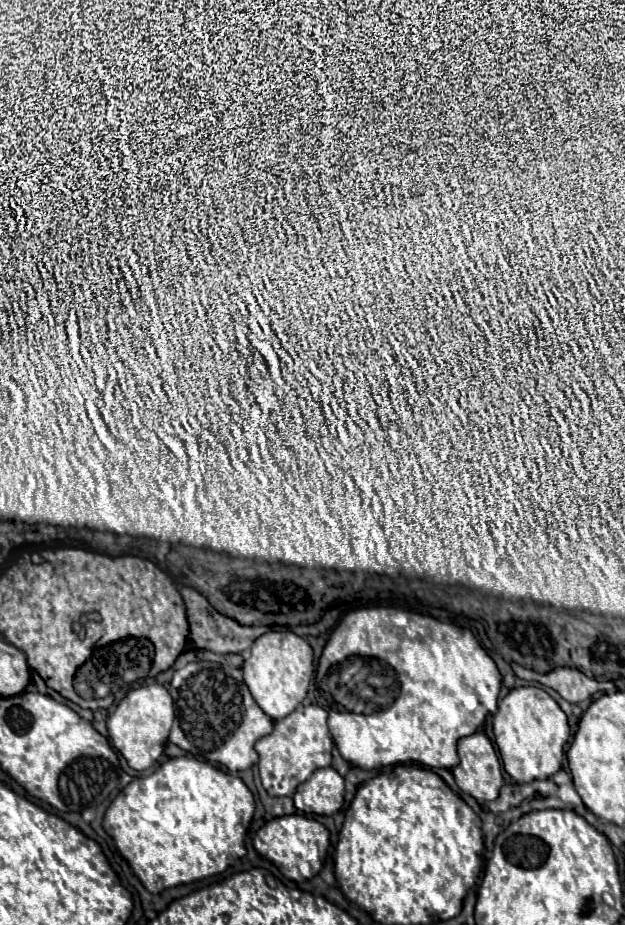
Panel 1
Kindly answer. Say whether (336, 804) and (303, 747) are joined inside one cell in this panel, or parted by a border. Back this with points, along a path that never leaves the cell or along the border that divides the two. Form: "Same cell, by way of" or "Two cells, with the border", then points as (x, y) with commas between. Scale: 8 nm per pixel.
Two cells, with the border (293, 797), (297, 787), (302, 782), (308, 780), (316, 770), (331, 767)

